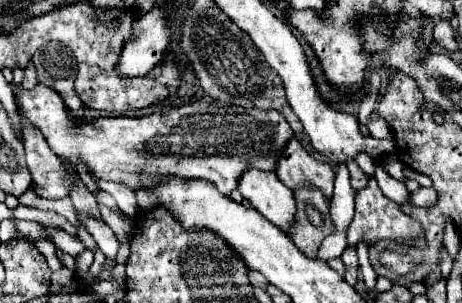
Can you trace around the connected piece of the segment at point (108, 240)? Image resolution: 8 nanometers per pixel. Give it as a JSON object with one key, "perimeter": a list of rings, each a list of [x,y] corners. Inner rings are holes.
{"perimeter":[[[78,214],[78,220],[86,226],[86,230],[94,236],[98,248],[104,252],[106,258],[116,258],[116,252],[120,248],[120,242],[110,226],[106,226],[102,220],[96,222],[96,218],[88,218],[86,214]]]}

